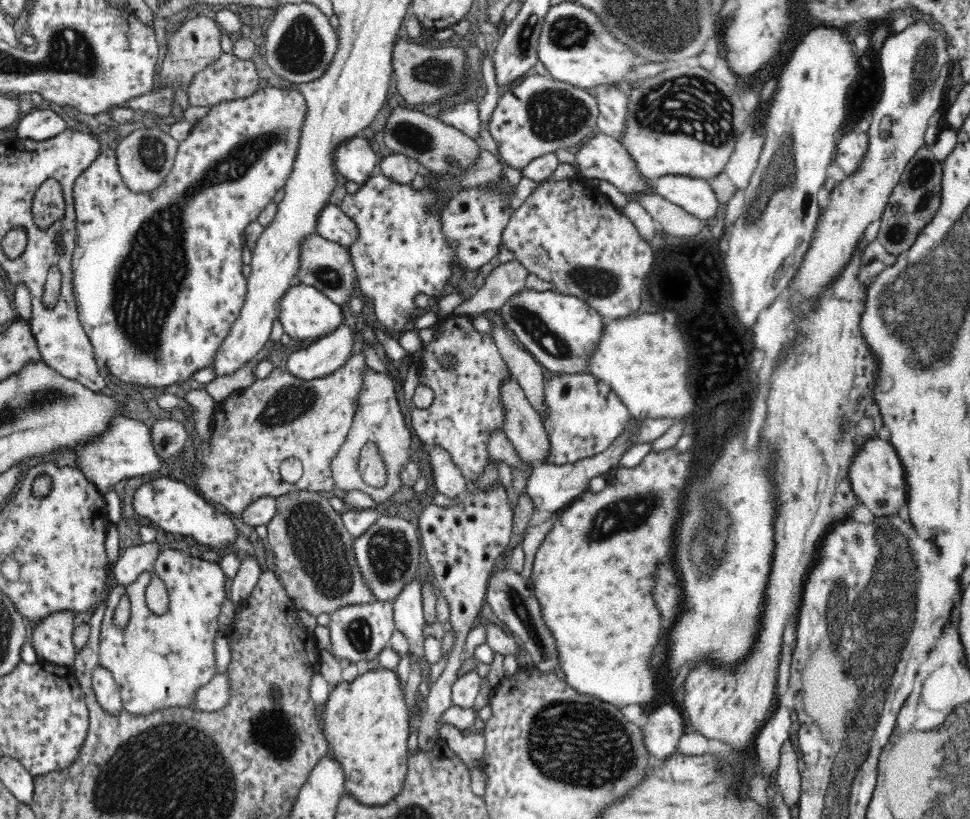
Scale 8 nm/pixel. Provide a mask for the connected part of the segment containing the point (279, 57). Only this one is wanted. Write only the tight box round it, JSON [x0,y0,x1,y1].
[262,1,339,84]

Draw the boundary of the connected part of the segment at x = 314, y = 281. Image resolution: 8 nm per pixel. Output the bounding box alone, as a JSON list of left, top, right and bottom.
[295,235,357,306]

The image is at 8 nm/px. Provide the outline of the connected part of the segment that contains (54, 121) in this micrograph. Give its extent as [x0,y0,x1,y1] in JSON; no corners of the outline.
[14,108,69,141]

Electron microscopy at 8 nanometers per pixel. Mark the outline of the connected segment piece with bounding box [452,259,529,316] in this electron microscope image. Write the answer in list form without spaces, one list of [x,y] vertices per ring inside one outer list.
[[[516,259],[494,268],[485,284],[452,313],[477,316],[487,310],[500,309],[510,298],[525,290],[528,269]]]

